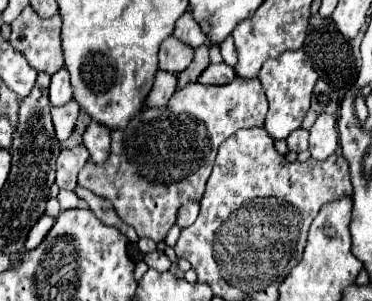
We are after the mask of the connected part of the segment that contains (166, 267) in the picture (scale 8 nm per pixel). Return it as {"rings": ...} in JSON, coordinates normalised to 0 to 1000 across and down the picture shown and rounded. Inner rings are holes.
{"rings":[[[430,834],[387,847],[387,867],[398,874],[398,887],[409,887],[419,900],[457,900],[457,887],[462,887],[462,867],[446,854],[446,841],[430,841]]]}

